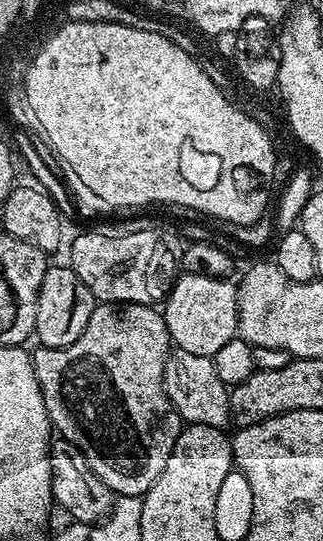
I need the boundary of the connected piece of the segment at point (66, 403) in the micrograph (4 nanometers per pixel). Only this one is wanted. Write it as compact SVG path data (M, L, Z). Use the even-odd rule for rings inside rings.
M100 303L94 309L94 313L90 313L90 321L86 321L86 329L82 333L82 337L78 337L78 341L74 341L65 347L37 346L37 351L33 350L31 352L32 364L34 365L34 373L38 377L38 385L44 398L44 404L46 405L46 413L53 425L55 434L59 438L74 444L90 461L94 473L98 473L98 477L102 477L102 481L106 481L106 485L117 496L139 495L143 497L154 485L154 481L158 481L162 469L166 469L166 461L170 461L170 453L174 453L174 445L178 441L182 430L181 417L174 409L174 405L164 388L164 366L168 363L170 339L167 325L163 321L157 321L157 323L140 323L144 319L144 314L150 311L149 304L125 303L122 309L117 310L120 312L117 313L116 319L120 323L104 323L104 315L110 314L111 311L114 311L113 304Z

